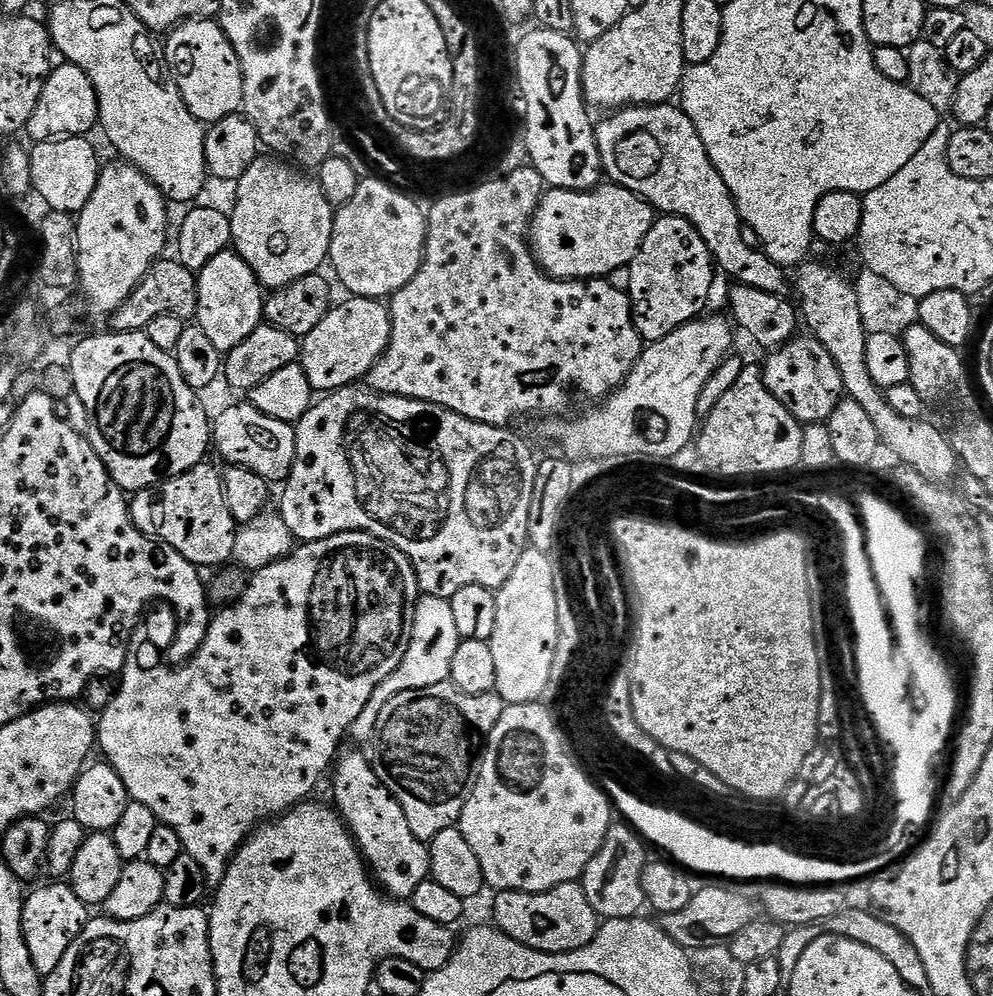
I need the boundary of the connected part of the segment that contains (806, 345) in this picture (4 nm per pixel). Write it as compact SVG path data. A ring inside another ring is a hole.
M800 334L782 347L769 351L767 356L768 361L762 364L762 371L770 394L774 394L774 398L778 398L778 402L782 402L782 406L786 406L801 425L825 423L845 395L842 374L838 374L838 366L834 366L830 350L826 350L815 336Z

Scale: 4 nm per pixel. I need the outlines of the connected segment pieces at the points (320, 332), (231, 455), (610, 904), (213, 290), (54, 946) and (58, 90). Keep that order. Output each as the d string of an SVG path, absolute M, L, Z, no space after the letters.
M349 295L344 299L348 300L342 301L341 304L340 301L333 303L326 318L322 318L322 322L318 322L318 326L314 326L314 330L310 330L310 334L306 334L300 340L298 363L305 371L313 393L316 394L339 392L342 388L353 387L357 383L355 380L363 381L378 362L378 358L388 349L392 319L388 314L387 303L371 300L369 296Z
M252 403L232 404L214 416L212 444L229 465L253 471L269 482L283 482L288 479L294 466L296 430L291 423L279 421L256 409Z
M614 822L606 830L606 836L590 866L586 866L582 877L582 887L590 906L594 906L597 916L604 920L631 920L641 915L640 907L645 907L642 890L642 876L646 865L644 858L645 841L627 823Z
M235 250L210 258L210 262L200 269L196 285L198 302L195 319L210 342L218 346L221 354L232 352L238 342L246 342L246 338L250 338L250 334L260 327L264 320L266 292L254 270L250 270L248 263Z
M48 882L45 888L36 888L27 893L22 914L22 926L26 934L26 946L30 946L30 958L34 958L34 966L38 974L47 977L58 970L58 962L66 958L66 950L82 934L82 930L90 919L89 905L74 894L74 890L64 882Z
M60 62L53 67L44 83L42 94L34 106L34 114L26 129L26 136L32 142L41 140L62 140L66 136L88 136L91 128L97 127L100 119L100 103L96 101L96 91L86 74L78 66Z

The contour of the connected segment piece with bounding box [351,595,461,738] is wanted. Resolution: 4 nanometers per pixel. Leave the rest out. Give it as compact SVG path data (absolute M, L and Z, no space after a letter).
M421 595L420 601L416 603L416 613L406 658L402 658L398 670L394 670L394 674L390 674L390 678L386 678L386 682L379 684L374 690L374 694L370 694L370 702L366 702L362 714L358 714L351 735L370 738L374 734L378 714L382 714L382 706L386 706L386 702L390 702L390 698L394 698L406 690L422 690L426 686L438 686L445 683L452 675L454 653L457 652L460 641L458 626L454 623L452 601L443 600L437 596Z

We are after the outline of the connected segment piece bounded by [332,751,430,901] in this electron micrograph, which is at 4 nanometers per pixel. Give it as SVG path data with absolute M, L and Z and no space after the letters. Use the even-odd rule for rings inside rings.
M363 751L346 752L334 764L334 807L340 813L341 820L348 825L348 831L377 885L387 895L407 901L414 890L418 890L418 886L429 879L428 844L414 838L410 822L406 822L406 814L402 814L402 806L398 806L390 790L386 790L386 786L378 782L378 774L374 774L367 755Z

